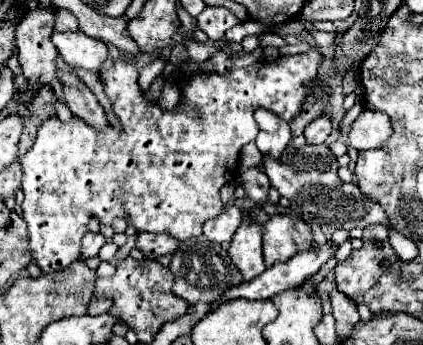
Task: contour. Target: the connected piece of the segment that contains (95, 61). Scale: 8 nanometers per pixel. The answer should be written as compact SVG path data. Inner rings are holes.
M53 32L51 40L71 68L83 68L97 74L107 62L107 46L91 40L83 32Z

